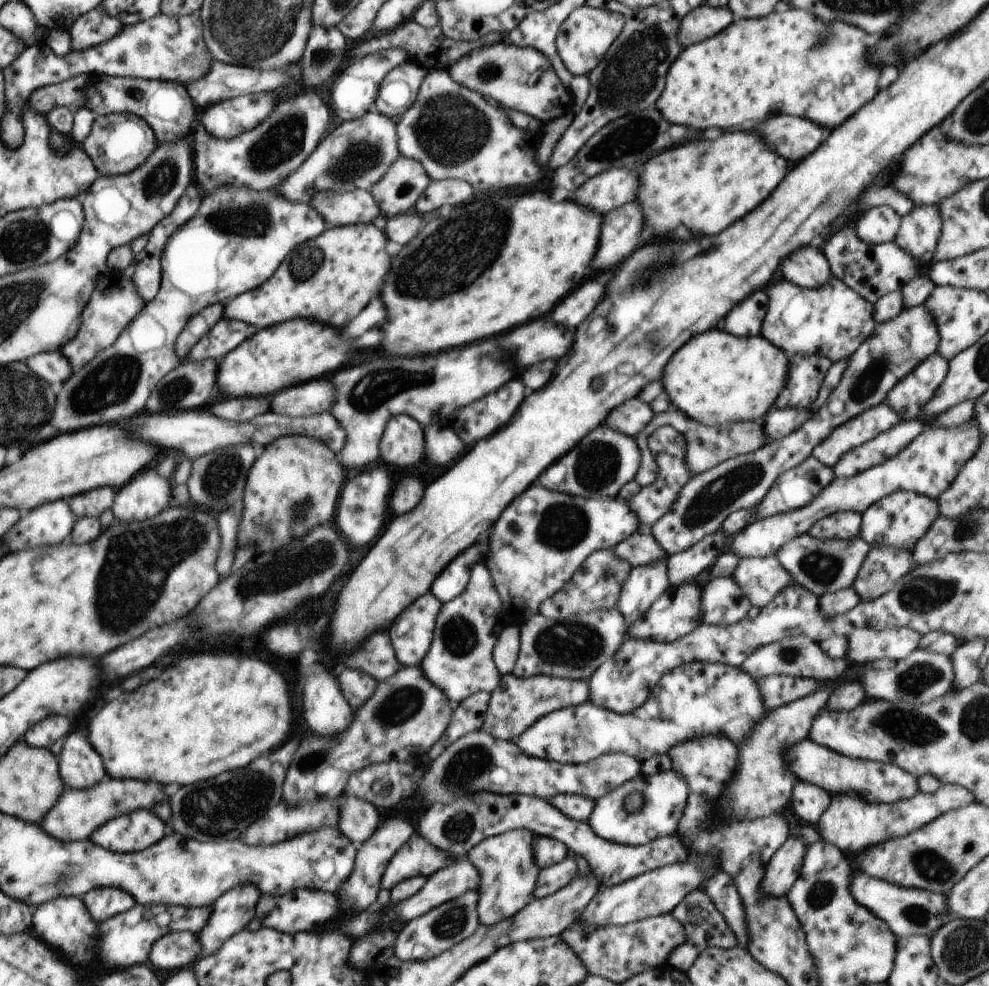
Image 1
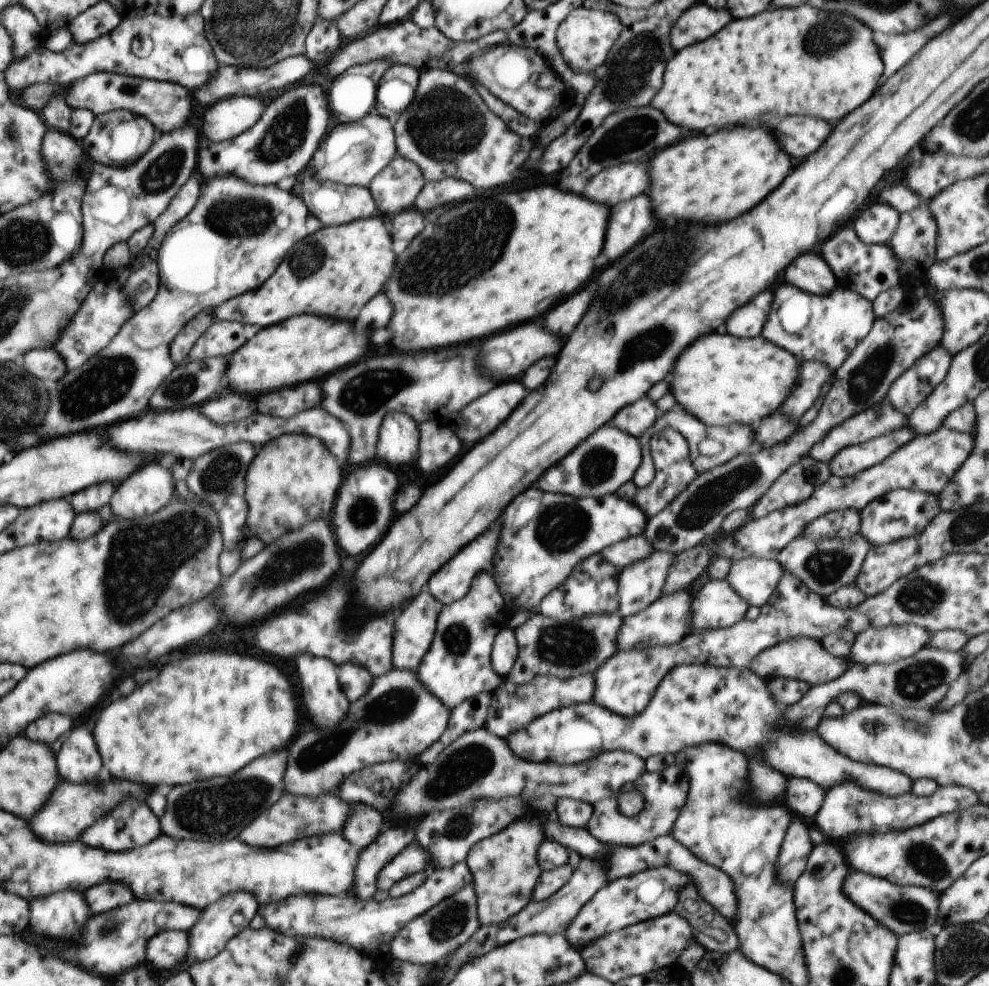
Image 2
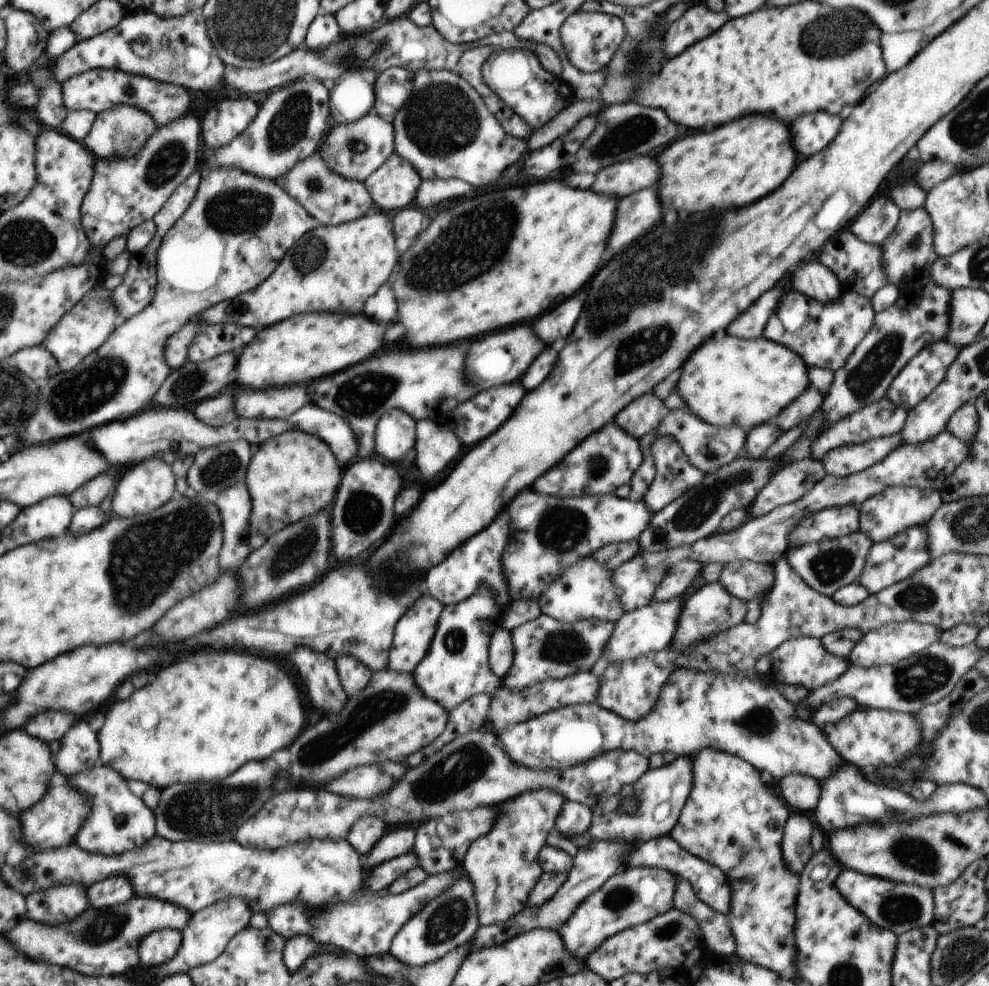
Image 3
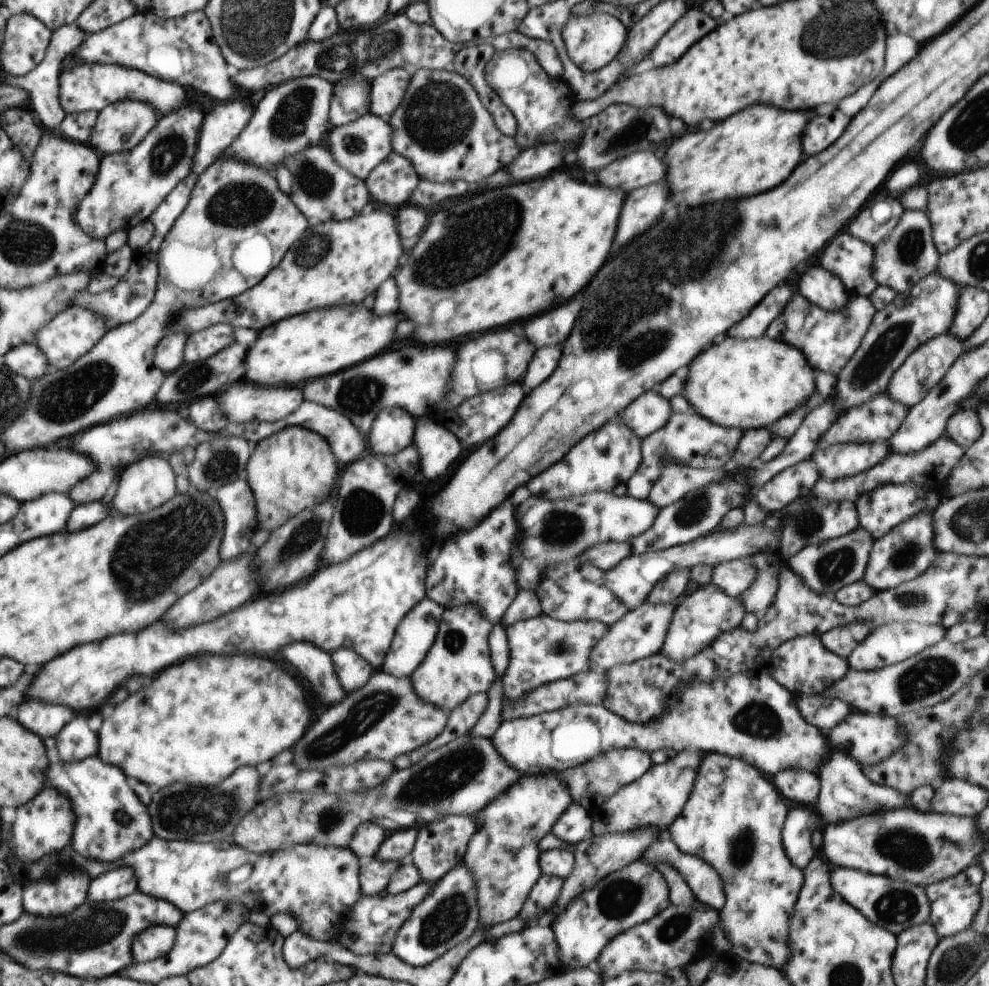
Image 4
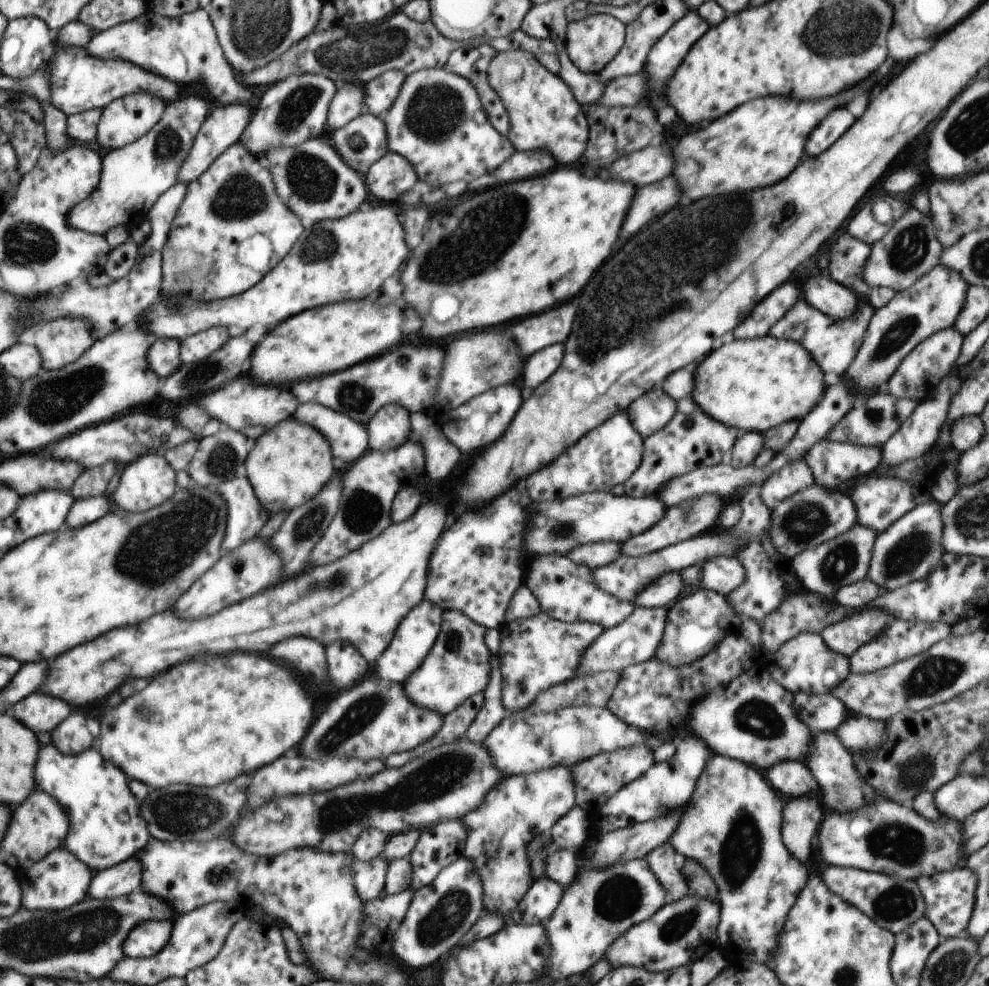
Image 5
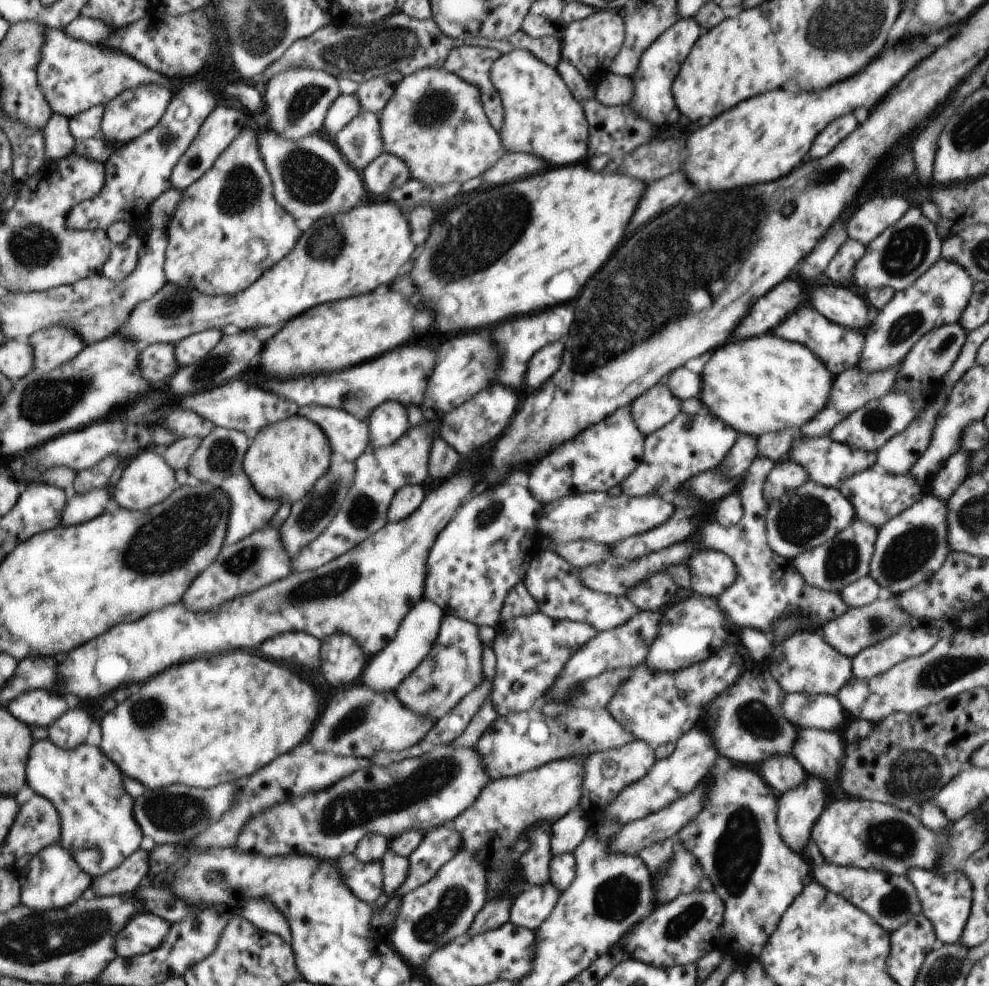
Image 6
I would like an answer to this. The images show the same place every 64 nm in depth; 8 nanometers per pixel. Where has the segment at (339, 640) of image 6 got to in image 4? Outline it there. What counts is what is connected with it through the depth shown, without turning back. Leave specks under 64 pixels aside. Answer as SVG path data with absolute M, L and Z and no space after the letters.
M338 648L330 654L332 664L334 664L334 672L340 680L340 686L346 692L354 692L358 688L362 688L362 684L368 682L368 678L372 676L372 666L366 664L366 660L362 660L354 650L350 648Z

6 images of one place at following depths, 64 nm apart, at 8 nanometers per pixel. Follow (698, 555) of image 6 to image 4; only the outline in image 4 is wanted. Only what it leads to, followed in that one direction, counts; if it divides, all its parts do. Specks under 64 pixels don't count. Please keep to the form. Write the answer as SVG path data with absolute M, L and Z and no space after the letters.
M731 560L714 566L712 570L712 584L726 592L728 596L739 598L750 584L756 580L756 570L751 562L745 560Z

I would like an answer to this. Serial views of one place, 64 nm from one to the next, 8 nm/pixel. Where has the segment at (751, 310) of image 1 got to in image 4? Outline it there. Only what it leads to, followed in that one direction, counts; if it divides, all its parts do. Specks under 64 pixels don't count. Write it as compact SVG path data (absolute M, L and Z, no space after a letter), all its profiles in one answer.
M782 284L778 288L774 288L740 324L734 324L734 328L730 328L730 336L732 338L760 338L766 334L766 328L770 326L772 320L776 320L776 316L782 314L782 310L786 308L786 304L792 298L792 288Z

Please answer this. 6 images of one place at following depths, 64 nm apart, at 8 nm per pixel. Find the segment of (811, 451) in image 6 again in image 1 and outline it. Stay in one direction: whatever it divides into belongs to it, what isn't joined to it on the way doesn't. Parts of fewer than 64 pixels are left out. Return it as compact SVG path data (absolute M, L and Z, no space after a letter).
M920 418L901 421L896 427L890 428L890 431L846 452L833 467L833 474L837 478L850 479L882 464L915 440L923 432L923 426L924 422Z

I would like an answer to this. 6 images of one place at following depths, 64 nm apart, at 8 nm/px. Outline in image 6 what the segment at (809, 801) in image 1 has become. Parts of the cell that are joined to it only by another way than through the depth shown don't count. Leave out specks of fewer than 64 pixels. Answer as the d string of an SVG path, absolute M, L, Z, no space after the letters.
M770 756L760 764L760 774L766 780L766 784L776 790L784 792L794 788L802 778L806 778L804 768L792 758L792 756Z

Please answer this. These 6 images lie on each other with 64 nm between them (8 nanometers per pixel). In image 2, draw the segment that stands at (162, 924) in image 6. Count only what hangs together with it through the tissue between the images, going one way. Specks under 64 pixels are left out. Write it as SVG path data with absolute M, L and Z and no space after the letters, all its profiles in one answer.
M164 931L149 940L146 947L145 963L160 970L172 970L172 968L184 965L186 952L190 948L188 933L184 931Z

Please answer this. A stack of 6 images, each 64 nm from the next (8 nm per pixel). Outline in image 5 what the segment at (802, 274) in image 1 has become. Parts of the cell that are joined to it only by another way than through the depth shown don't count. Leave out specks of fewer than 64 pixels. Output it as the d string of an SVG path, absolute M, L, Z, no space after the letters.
M826 271L806 282L804 296L810 306L836 320L852 318L859 304L856 293L832 280Z

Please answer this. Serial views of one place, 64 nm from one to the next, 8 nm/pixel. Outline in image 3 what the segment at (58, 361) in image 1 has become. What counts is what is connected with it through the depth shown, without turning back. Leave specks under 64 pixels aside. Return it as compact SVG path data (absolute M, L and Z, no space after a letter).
M44 346L22 348L20 352L11 356L12 363L20 372L26 373L36 382L45 382L58 369L54 354Z

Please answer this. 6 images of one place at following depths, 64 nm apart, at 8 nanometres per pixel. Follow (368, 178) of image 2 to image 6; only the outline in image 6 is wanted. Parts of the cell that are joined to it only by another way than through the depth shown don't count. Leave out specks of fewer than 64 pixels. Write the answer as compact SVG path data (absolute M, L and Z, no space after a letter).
M361 110L332 138L342 158L359 173L385 152L380 125L379 115Z

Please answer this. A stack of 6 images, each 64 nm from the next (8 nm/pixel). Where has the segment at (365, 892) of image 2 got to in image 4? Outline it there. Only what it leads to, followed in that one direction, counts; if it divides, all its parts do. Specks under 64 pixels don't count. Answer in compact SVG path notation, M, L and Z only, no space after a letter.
M406 827L389 833L376 852L376 860L404 861L409 859L417 838L417 829Z

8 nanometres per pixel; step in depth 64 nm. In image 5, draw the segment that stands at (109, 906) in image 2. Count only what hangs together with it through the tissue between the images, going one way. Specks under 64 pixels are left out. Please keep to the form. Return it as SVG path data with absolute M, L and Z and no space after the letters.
M135 856L104 870L95 872L89 885L89 896L98 900L126 896L130 892L140 892L142 888L142 864Z

